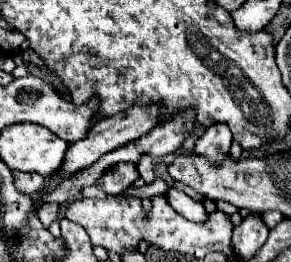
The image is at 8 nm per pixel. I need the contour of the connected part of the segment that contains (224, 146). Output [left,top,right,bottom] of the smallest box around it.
[193,124,231,166]

